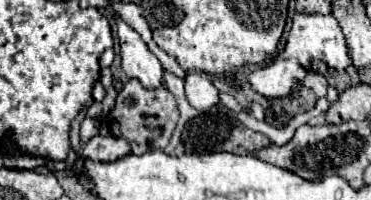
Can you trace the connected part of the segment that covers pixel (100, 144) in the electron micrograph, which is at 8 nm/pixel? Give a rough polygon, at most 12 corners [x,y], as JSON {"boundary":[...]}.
{"boundary":[[95,135],[81,155],[115,161],[131,153],[127,139]]}

